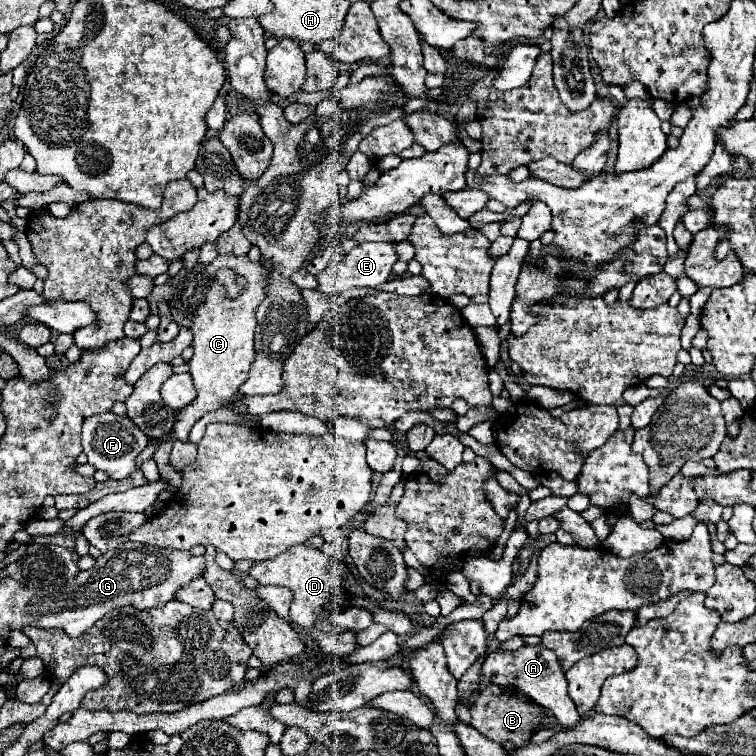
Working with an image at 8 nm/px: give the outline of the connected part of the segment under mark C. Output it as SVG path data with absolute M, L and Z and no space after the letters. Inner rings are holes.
M217 256L215 262L207 266L195 266L185 278L187 280L181 284L181 290L175 292L173 298L169 300L173 320L181 328L185 326L193 332L193 350L195 350L193 358L189 360L189 366L197 398L179 412L175 412L175 424L173 424L173 434L181 442L189 442L189 432L199 418L203 418L207 412L229 406L235 394L239 392L239 386L247 380L249 366L255 358L253 350L253 332L257 326L255 308L265 298L265 284L267 284L263 266L259 262L249 262L247 256ZM219 268L231 268L233 272L241 274L247 280L241 294L235 300L227 300L225 290L215 280L211 280L215 278L215 272Z

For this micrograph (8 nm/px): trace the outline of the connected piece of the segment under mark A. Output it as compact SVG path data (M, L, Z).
M523 646L517 652L495 650L495 652L491 652L485 658L481 672L493 684L515 686L515 688L523 690L531 700L535 700L537 704L549 708L563 728L571 728L571 726L575 726L581 720L581 716L579 716L573 700L567 696L567 680L565 680L565 674L563 674L561 666L559 666L559 660L547 648L541 648L541 646Z

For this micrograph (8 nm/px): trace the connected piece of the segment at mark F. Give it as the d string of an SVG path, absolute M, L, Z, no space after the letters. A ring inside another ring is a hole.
M113 412L95 414L85 420L81 432L83 452L87 454L87 462L95 466L95 470L105 472L111 480L123 480L133 470L137 470L137 456L147 446L149 438L135 426L127 416L115 416Z

